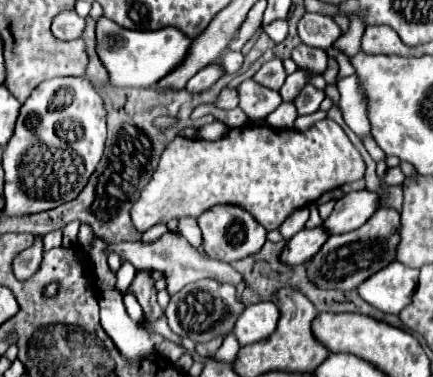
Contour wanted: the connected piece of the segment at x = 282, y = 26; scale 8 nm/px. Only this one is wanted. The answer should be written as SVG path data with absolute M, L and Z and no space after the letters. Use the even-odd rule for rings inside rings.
M278 20L278 22L272 22L272 24L260 24L260 30L266 32L278 44L288 36L288 22L286 20Z

